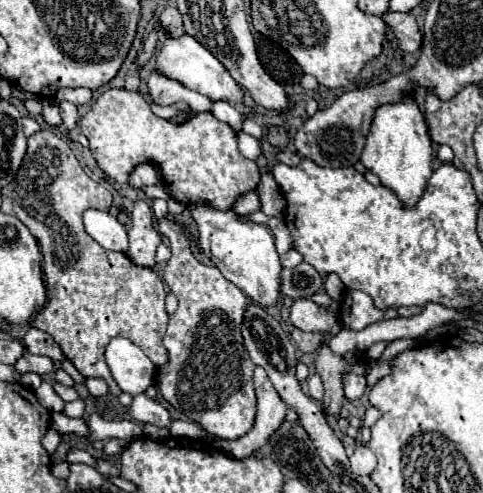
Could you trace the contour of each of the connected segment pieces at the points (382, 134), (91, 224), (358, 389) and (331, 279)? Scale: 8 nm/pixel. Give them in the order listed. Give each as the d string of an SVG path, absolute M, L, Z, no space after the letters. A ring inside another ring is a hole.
M413 96L401 98L397 104L383 104L375 108L375 118L367 134L361 162L367 170L377 174L381 184L391 188L403 204L413 206L421 198L425 184L433 174L433 148L425 116Z
M89 208L83 214L83 224L87 234L103 248L127 252L127 230L111 212Z
M345 372L343 374L343 384L345 384L347 400L361 398L365 394L365 388L367 388L365 376L359 376L359 374L353 374L353 372Z
M329 274L324 282L324 289L333 300L339 302L343 299L345 286L337 274Z

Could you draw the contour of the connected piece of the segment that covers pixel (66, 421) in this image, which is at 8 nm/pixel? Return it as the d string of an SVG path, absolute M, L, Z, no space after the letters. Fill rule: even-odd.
M52 413L50 428L60 434L77 434L77 436L89 436L89 428L82 418L69 418L63 413Z

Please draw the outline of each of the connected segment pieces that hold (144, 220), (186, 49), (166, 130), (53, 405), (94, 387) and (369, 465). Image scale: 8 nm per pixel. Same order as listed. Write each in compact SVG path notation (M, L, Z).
M135 200L131 210L129 228L129 252L127 256L139 266L155 266L155 248L161 242L161 234L153 228L153 212L145 200Z
M183 34L179 38L167 36L167 40L163 42L161 50L155 54L155 70L159 74L171 78L171 80L181 82L189 90L195 90L195 92L211 98L213 102L215 100L241 102L241 98L243 98L243 90L231 78L231 74L225 70L225 66L207 48L203 48L195 38L191 38L189 34Z
M117 88L103 92L81 118L81 132L89 138L91 154L107 178L127 182L137 164L157 164L169 194L183 204L207 202L227 210L241 194L259 184L259 168L253 160L239 154L235 132L209 112L195 114L183 124L171 124L157 118L139 92Z
M41 382L41 386L35 390L35 396L39 398L39 404L51 412L63 412L63 408L65 408L65 402L55 394L55 390L49 382Z
M87 378L85 386L91 396L107 396L109 394L109 386L107 386L107 382L103 382L103 378Z
M357 446L349 460L351 460L351 470L359 476L369 476L377 466L377 458L367 446Z

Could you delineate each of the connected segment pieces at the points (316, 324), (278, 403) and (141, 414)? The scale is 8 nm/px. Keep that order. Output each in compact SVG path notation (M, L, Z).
M299 298L289 310L289 320L295 328L303 332L327 332L331 330L337 318L329 310L313 304L311 300Z
M261 366L255 368L253 384L257 392L257 416L253 430L237 440L215 440L215 446L221 452L229 456L235 454L235 458L247 458L257 448L263 448L273 436L273 432L283 424L287 412L287 404L279 398L267 372Z
M135 394L127 412L133 420L139 420L145 424L155 424L155 426L163 426L163 428L169 428L169 424L171 424L169 412L157 400L149 398L147 394Z

